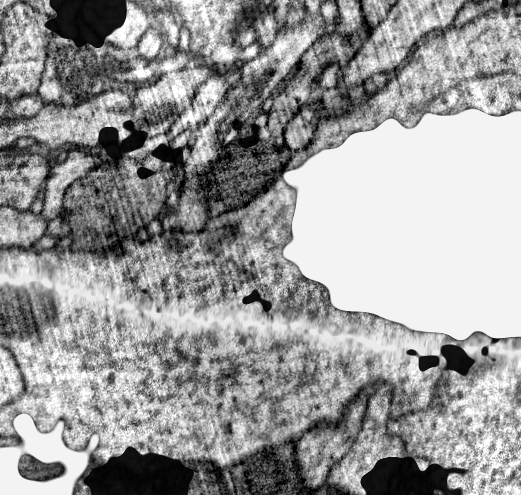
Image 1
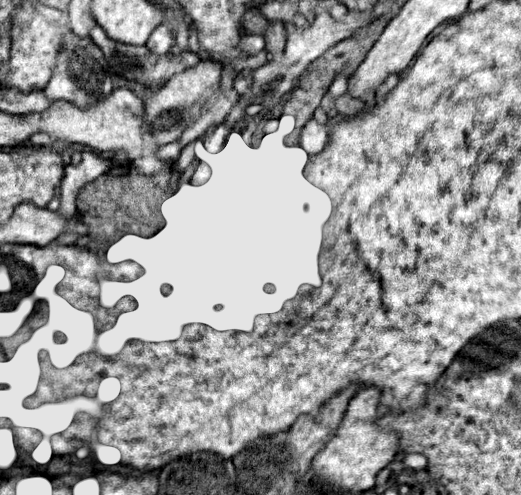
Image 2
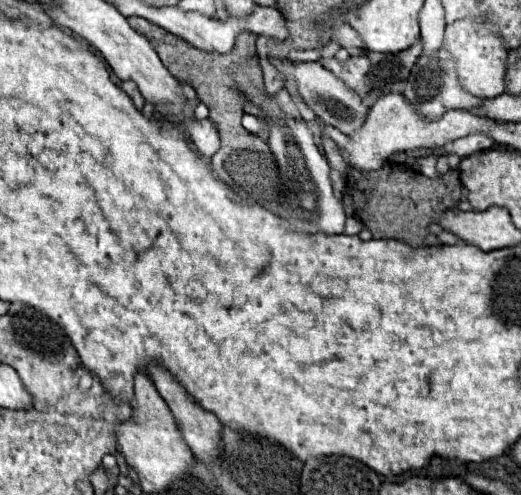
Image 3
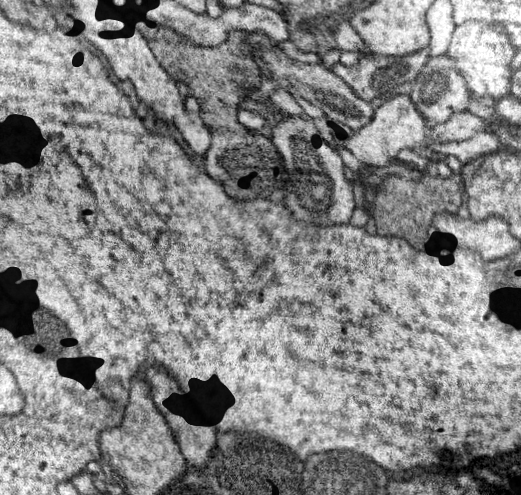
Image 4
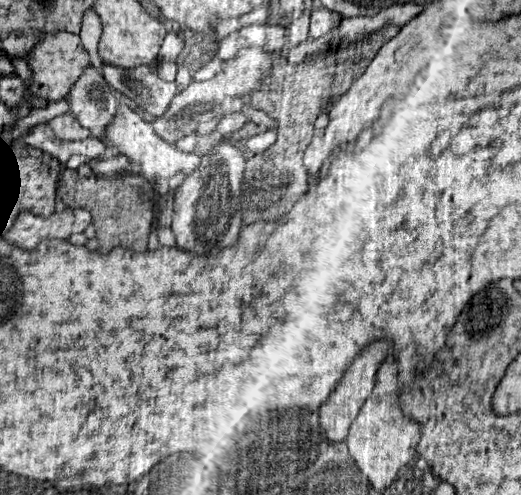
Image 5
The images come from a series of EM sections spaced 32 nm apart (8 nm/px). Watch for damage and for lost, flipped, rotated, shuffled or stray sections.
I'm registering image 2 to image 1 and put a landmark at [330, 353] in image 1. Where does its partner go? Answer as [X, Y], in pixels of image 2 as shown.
[310, 365]

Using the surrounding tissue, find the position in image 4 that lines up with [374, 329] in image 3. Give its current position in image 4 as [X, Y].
[374, 326]

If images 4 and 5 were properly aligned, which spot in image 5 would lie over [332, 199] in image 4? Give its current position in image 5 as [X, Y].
[194, 222]

